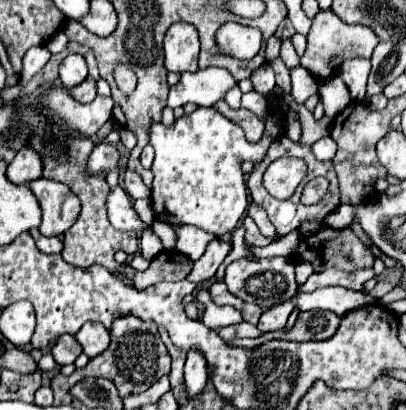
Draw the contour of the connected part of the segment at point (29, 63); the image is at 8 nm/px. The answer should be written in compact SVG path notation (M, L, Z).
M38 46L30 48L23 58L23 69L21 76L18 80L19 86L25 86L25 84L31 80L49 60L51 52L47 50L47 46Z

